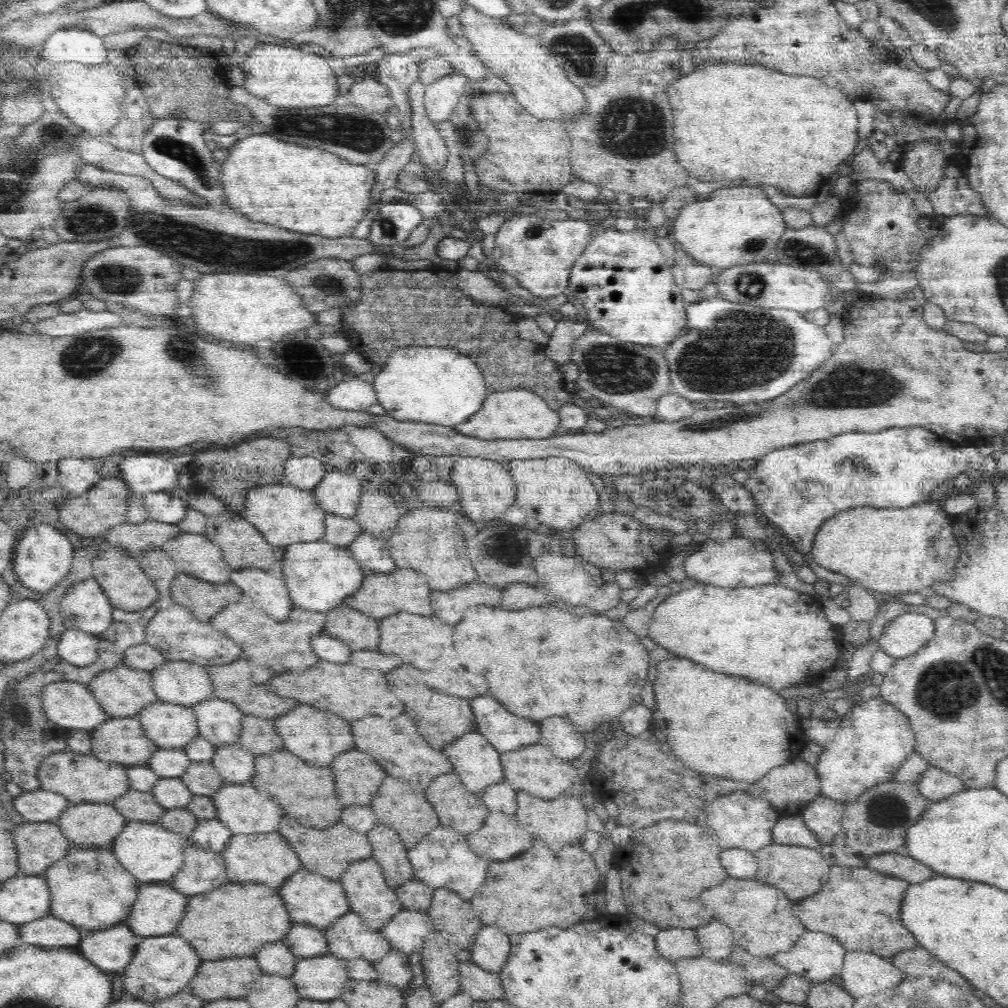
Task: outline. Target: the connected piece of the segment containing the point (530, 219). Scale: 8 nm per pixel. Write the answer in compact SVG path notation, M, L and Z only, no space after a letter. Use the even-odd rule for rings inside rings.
M544 212L534 215L514 215L506 219L495 235L493 257L498 266L518 280L520 286L534 296L549 298L562 294L568 288L569 274L576 259L592 240L595 221L550 220Z

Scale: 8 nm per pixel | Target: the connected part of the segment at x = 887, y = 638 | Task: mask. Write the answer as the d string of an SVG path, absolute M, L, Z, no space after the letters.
M904 612L886 624L879 638L880 649L900 659L918 652L932 640L933 618L916 612Z

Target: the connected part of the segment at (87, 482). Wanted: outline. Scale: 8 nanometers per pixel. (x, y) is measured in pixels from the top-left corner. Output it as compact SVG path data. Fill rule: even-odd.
M76 458L62 459L57 464L57 484L62 486L68 493L82 494L98 484L104 477L100 472L96 472L96 466L92 460L76 460Z

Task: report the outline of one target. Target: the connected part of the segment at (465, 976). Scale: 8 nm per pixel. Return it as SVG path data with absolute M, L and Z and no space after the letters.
M471 960L460 962L459 976L460 992L468 993L475 1001L491 1001L504 996L499 973L484 970Z

